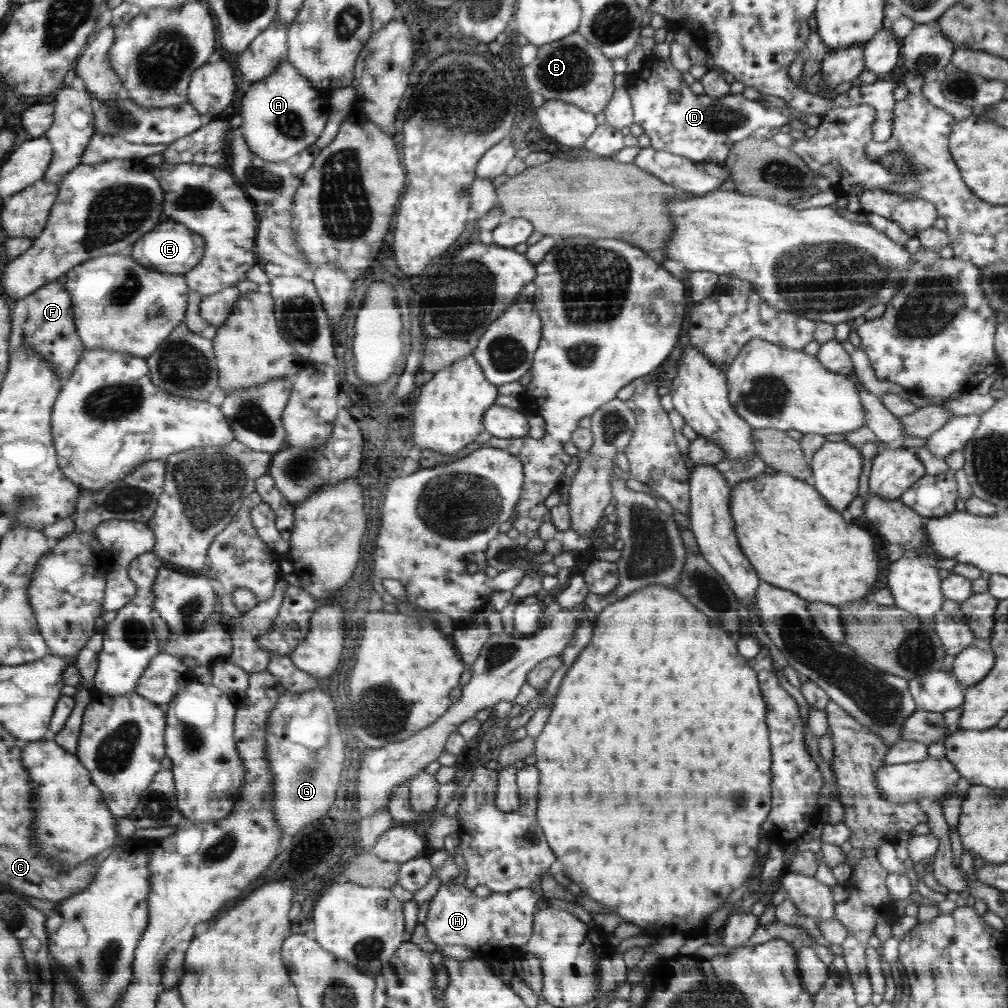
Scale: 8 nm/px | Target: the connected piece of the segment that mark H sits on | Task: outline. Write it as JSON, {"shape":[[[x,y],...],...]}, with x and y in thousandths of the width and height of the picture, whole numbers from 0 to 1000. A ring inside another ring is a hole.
{"shape":[[[526,881],[488,886],[484,891],[474,891],[466,883],[436,883],[427,893],[420,918],[436,942],[440,938],[460,938],[467,940],[481,952],[513,951],[522,944],[522,936],[529,924],[529,906],[535,891]]]}

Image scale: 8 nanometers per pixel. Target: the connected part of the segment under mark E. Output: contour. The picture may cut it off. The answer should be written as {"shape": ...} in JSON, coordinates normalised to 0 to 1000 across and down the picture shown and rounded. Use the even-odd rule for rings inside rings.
{"shape":[[[163,217],[155,226],[141,234],[130,248],[133,257],[148,265],[149,268],[169,270],[170,272],[183,274],[192,264],[196,263],[201,255],[201,250],[202,237],[200,233],[171,217]]]}

